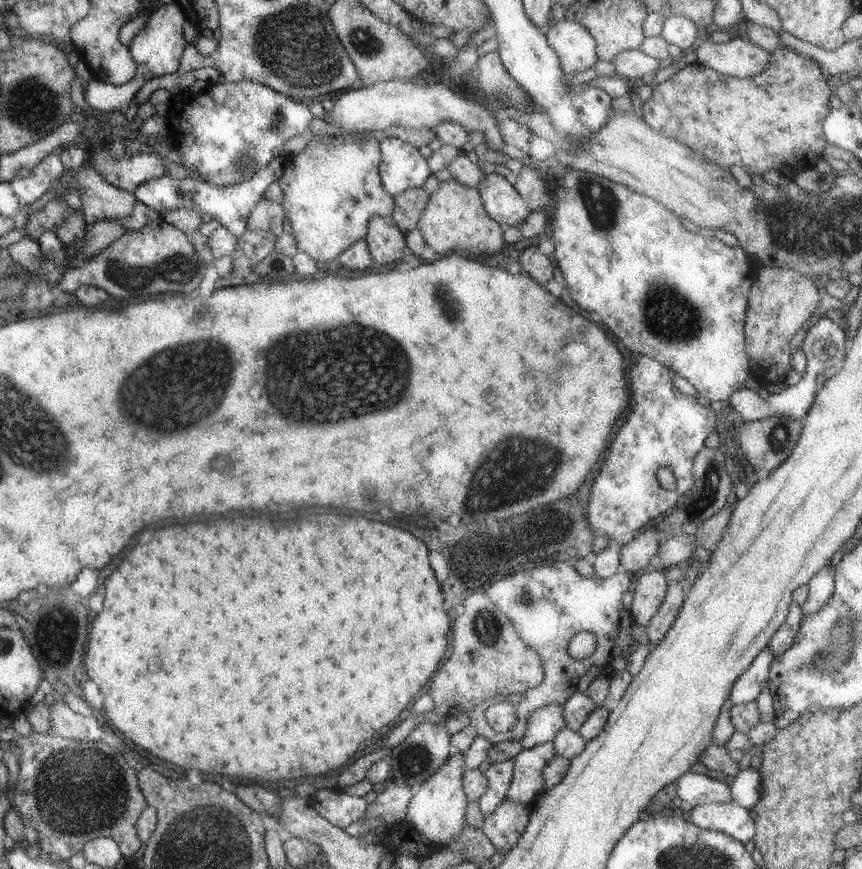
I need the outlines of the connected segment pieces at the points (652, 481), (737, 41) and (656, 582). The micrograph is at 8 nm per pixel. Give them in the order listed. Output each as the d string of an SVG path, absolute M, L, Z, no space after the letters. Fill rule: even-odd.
M639 356L639 360L629 370L629 388L631 388L631 400L629 400L625 414L625 422L615 432L613 442L609 446L607 458L603 458L603 466L599 469L591 486L588 502L585 503L584 513L589 529L595 535L609 537L608 545L598 554L589 558L595 576L599 579L607 579L620 570L620 549L630 540L651 526L654 521L669 513L679 500L687 494L693 485L691 476L692 460L695 454L703 447L703 441L714 430L716 416L709 405L703 406L691 395L685 395L675 388L671 378L674 372L665 368L652 358ZM667 466L674 474L675 490L667 491L656 482L657 468Z
M701 36L692 50L695 50L699 64L719 74L738 79L761 72L769 60L767 50L738 37L730 37L728 42L715 44Z
M646 570L636 579L629 611L634 625L645 627L663 601L667 580L662 570Z

